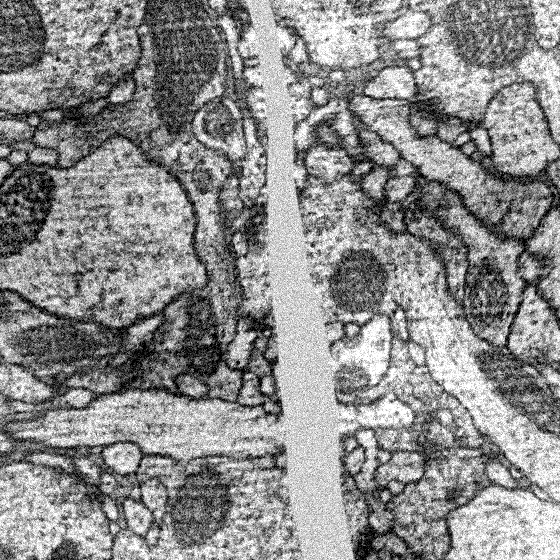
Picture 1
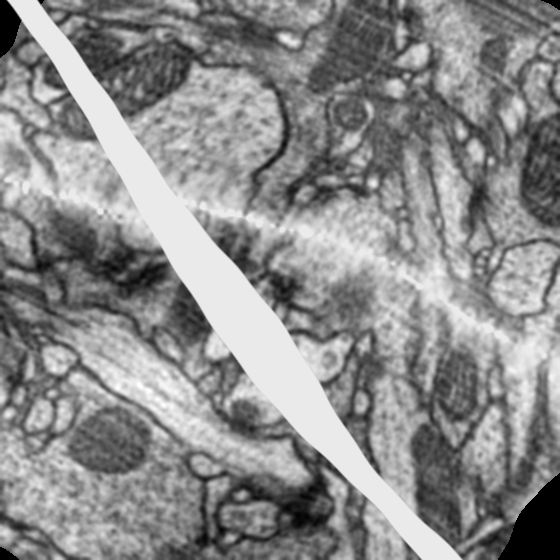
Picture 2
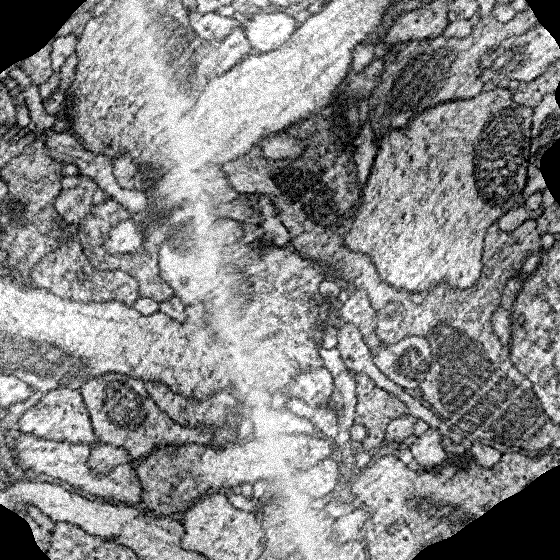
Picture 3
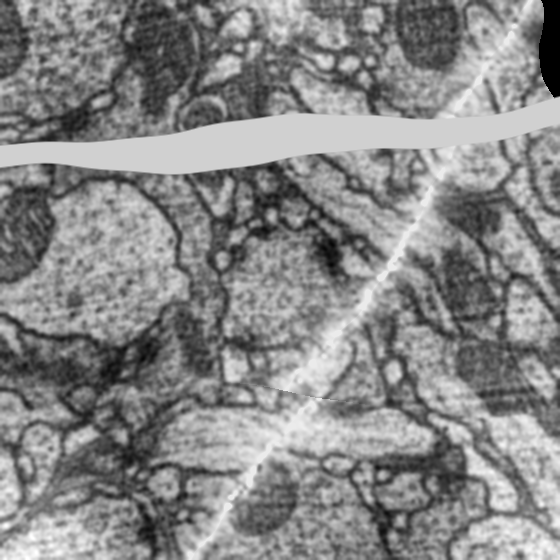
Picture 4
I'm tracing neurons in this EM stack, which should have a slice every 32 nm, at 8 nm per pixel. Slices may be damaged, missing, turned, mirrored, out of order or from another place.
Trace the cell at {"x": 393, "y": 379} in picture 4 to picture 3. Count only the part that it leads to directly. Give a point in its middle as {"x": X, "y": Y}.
{"x": 147, "y": 306}

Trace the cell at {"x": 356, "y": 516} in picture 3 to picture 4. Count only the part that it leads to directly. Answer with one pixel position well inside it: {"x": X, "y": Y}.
{"x": 373, "y": 19}

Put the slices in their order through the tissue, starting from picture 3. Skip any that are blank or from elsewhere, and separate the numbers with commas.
3, 1, 2, 4

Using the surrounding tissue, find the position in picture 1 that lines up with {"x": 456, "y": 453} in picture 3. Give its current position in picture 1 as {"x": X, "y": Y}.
{"x": 240, "y": 21}

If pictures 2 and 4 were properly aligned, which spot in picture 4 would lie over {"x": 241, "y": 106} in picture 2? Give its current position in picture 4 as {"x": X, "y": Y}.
{"x": 116, "y": 215}

